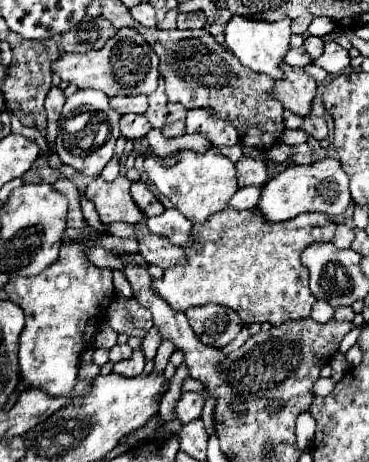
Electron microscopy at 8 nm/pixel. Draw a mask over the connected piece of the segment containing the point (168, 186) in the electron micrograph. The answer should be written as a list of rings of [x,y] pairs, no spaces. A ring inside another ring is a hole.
[[[209,146],[205,152],[195,152],[189,148],[177,150],[173,158],[175,158],[175,164],[165,166],[161,164],[159,156],[143,154],[143,168],[147,172],[147,178],[163,196],[167,196],[173,202],[173,206],[187,220],[203,224],[211,214],[221,212],[227,206],[227,200],[231,198],[231,194],[239,188],[235,180],[235,164],[223,154],[215,152],[215,146]]]

